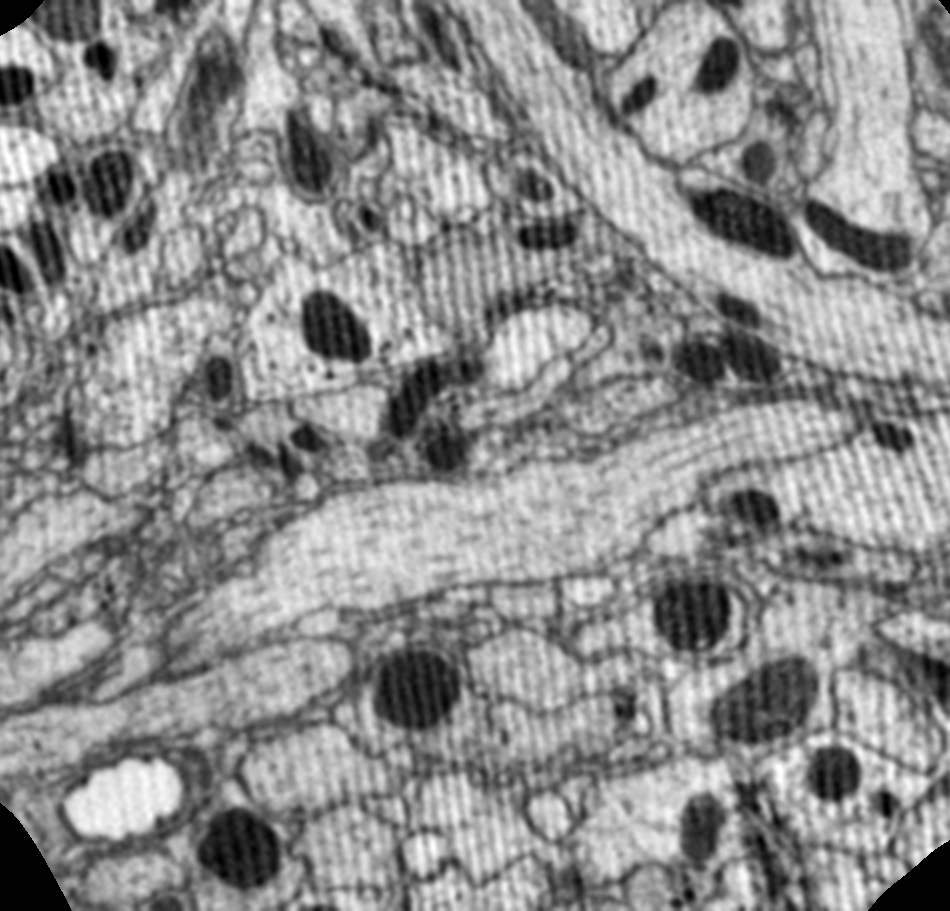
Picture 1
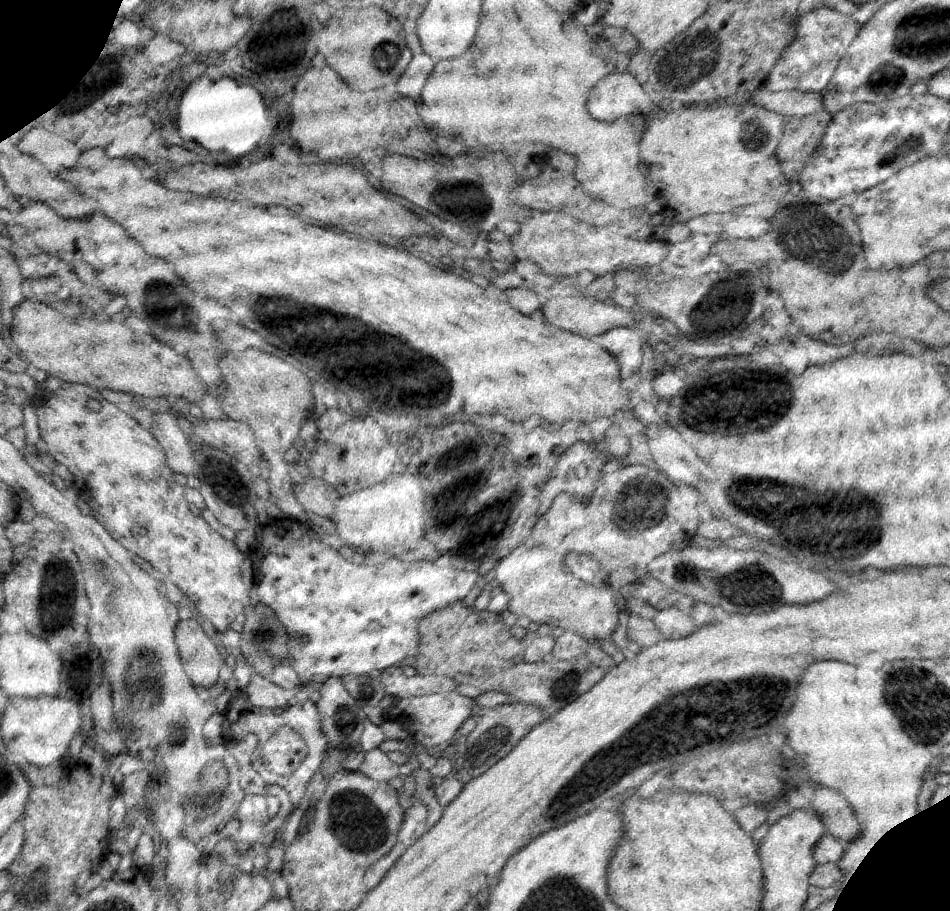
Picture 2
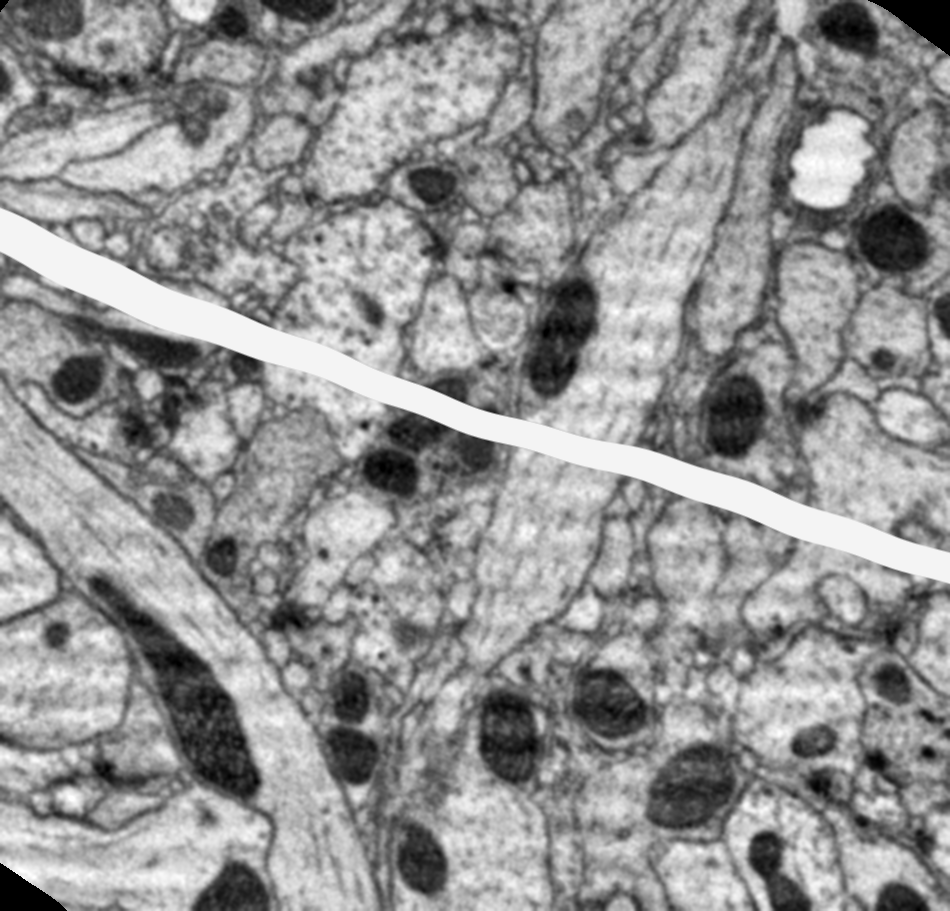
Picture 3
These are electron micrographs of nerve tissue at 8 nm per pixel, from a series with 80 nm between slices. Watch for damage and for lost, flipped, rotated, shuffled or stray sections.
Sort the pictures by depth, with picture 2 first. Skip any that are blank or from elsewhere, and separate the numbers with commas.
2, 3, 1

